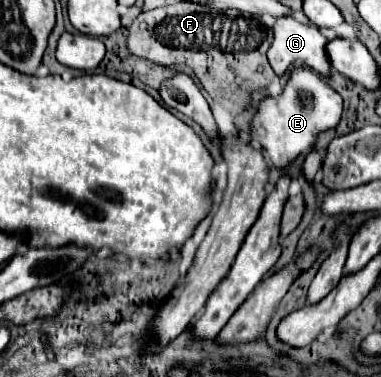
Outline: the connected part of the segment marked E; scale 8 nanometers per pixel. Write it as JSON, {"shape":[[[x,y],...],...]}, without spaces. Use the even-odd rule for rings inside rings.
{"shape":[[[293,66],[287,74],[283,92],[277,96],[265,96],[259,102],[251,120],[249,142],[263,150],[271,166],[285,170],[317,142],[321,132],[335,128],[341,120],[341,114],[343,98],[329,86],[329,82],[311,68]],[[259,130],[263,130],[263,134],[259,134]]]}

